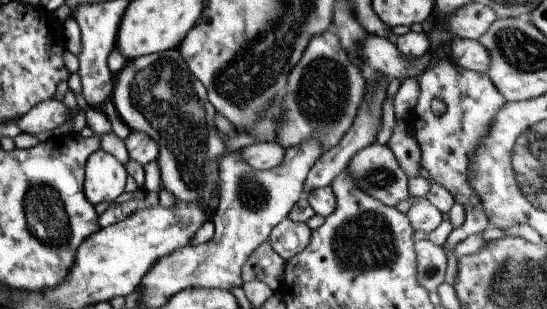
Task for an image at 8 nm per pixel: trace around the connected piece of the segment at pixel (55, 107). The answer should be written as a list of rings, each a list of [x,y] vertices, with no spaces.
[[[53,98],[37,104],[33,110],[29,110],[16,123],[22,133],[36,135],[65,124],[69,118],[73,118],[79,111],[78,108],[71,112],[63,102]]]

